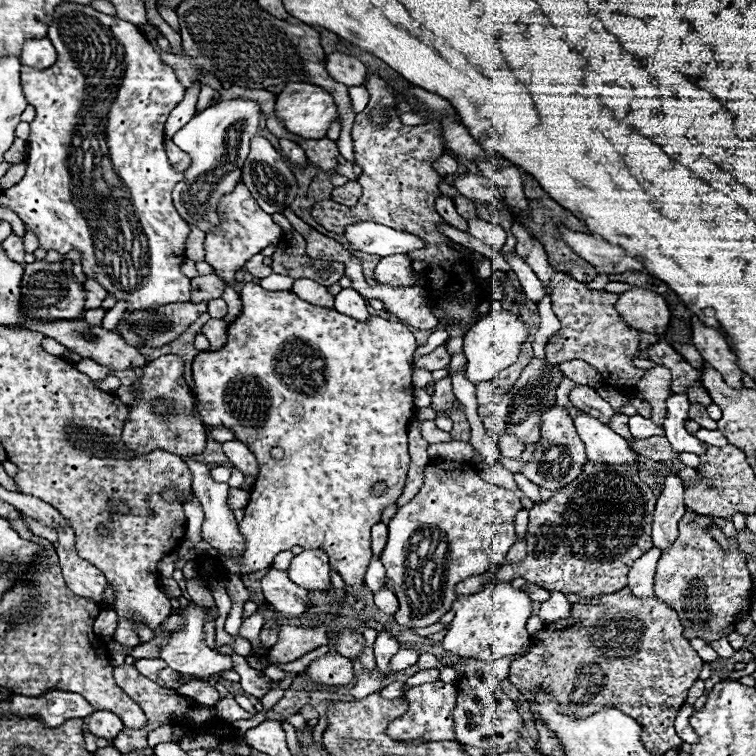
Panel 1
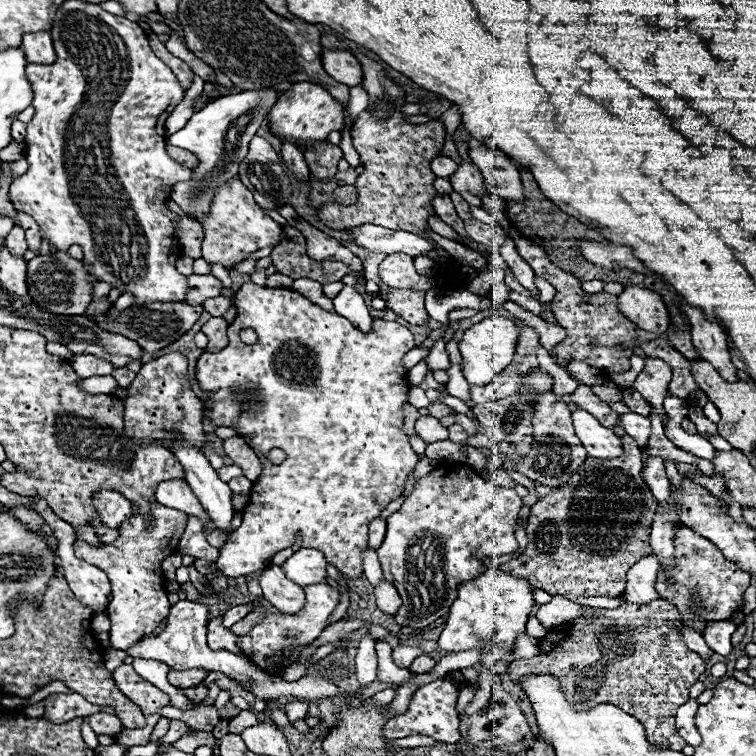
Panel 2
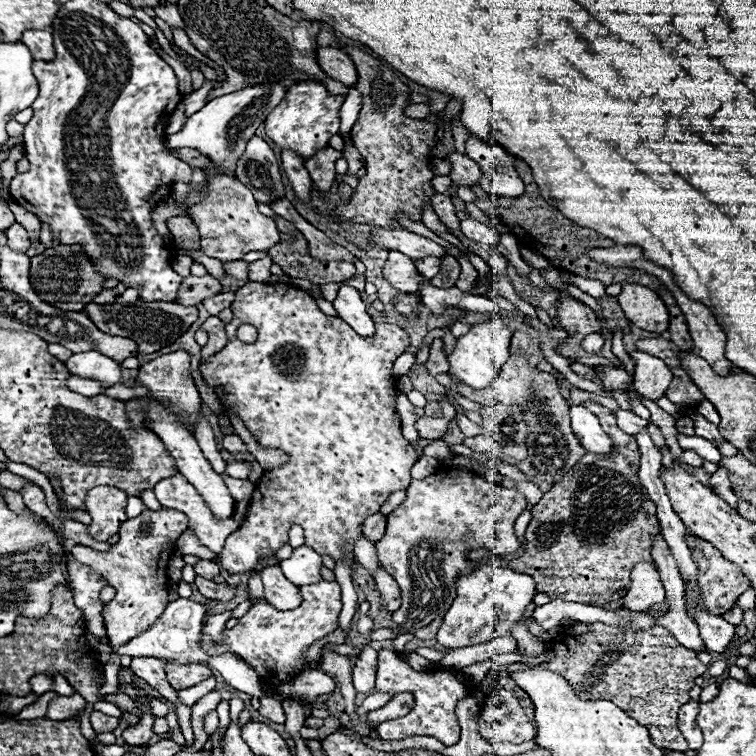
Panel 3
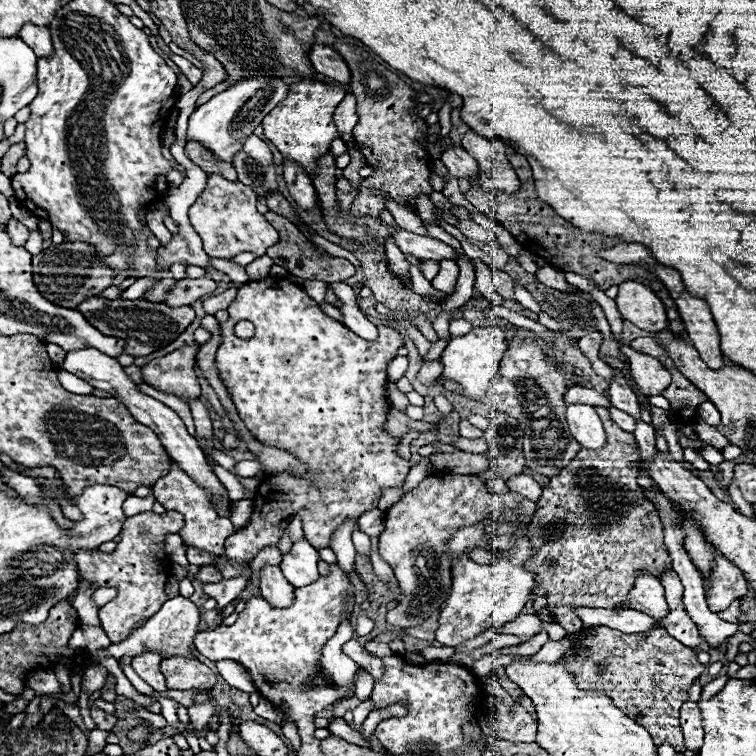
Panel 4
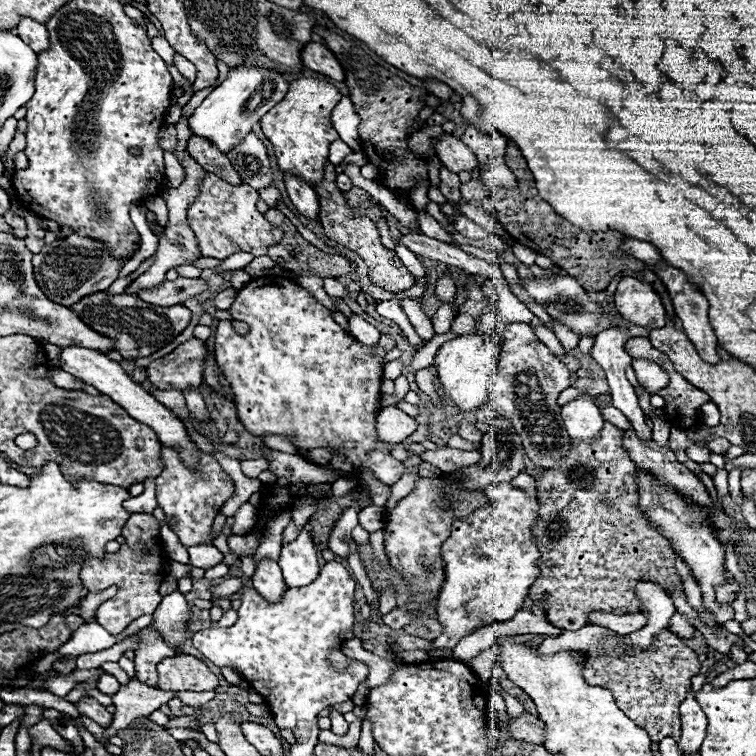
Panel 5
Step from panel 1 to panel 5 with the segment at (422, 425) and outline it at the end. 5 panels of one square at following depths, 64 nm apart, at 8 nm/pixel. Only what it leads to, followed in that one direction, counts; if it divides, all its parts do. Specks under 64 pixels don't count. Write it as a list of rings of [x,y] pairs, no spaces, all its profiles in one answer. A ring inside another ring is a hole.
[[[388,406],[388,408],[380,410],[380,414],[378,414],[376,434],[386,444],[396,446],[396,444],[404,442],[416,428],[418,428],[416,420],[394,406]]]

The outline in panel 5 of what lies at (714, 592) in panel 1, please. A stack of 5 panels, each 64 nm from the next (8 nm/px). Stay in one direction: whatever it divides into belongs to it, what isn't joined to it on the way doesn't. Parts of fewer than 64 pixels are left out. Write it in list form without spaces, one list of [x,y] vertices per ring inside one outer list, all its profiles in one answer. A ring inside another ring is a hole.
[[[728,576],[728,584],[716,590],[716,600],[720,600],[722,604],[724,604],[724,602],[728,604],[728,602],[732,602],[732,600],[736,598],[736,592],[738,592],[738,584],[734,582],[732,576]]]

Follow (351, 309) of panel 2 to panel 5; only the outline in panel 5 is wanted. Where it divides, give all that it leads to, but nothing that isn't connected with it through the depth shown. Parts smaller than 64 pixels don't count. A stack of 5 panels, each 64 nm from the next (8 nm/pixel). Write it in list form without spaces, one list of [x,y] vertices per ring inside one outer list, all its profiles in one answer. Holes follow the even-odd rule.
[[[324,278],[324,290],[334,298],[344,298],[346,296],[346,286],[342,286],[336,278]],[[352,316],[352,318],[348,320],[348,324],[350,324],[350,334],[352,334],[358,342],[362,342],[364,346],[372,348],[372,346],[378,344],[380,332],[378,332],[372,324],[368,324],[366,320],[360,320],[360,316]]]

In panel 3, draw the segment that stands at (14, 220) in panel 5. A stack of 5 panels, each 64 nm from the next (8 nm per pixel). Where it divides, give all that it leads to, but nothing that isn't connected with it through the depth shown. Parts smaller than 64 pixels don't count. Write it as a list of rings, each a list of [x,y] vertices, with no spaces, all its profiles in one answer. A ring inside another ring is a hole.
[[[14,222],[14,224],[6,230],[6,236],[8,236],[8,246],[10,246],[10,248],[16,248],[16,250],[20,250],[20,252],[26,252],[26,250],[28,250],[28,246],[30,246],[28,234],[26,234],[26,230],[24,230],[18,222]]]

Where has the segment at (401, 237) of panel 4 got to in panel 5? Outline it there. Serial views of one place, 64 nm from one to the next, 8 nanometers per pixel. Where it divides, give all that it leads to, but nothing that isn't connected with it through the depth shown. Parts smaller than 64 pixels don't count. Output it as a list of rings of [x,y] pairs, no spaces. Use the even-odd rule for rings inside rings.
[[[404,234],[400,244],[404,244],[408,250],[412,250],[414,254],[418,254],[422,258],[430,258],[430,260],[436,260],[436,262],[442,262],[448,266],[456,266],[470,276],[492,278],[492,274],[500,274],[498,264],[480,260],[480,258],[464,252],[456,244],[446,244],[446,242],[428,238],[424,234]]]

